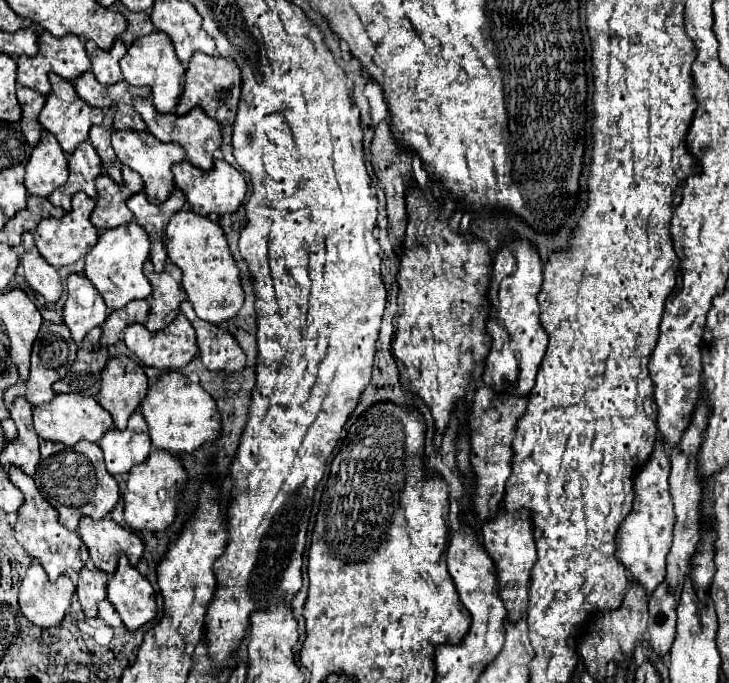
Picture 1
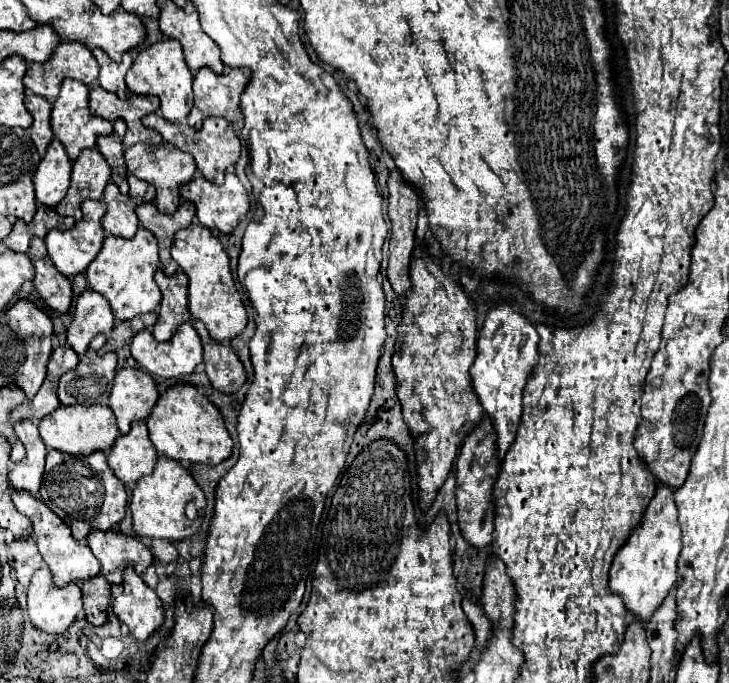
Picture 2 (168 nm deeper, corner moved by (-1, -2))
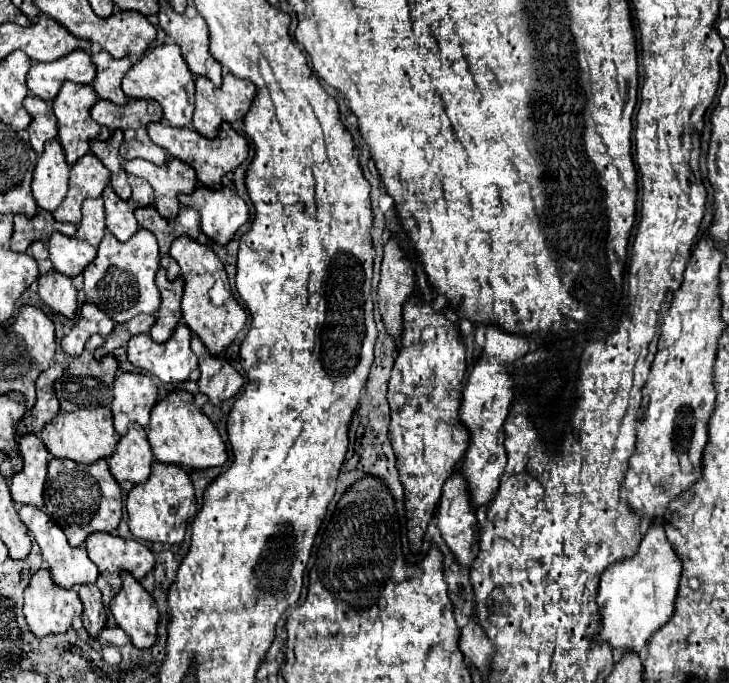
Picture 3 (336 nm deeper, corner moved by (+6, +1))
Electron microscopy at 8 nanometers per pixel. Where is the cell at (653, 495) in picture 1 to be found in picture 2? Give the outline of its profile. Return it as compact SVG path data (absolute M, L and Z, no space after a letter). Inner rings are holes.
M658 483L656 493L646 507L640 525L636 525L632 537L618 549L612 569L610 569L610 589L624 599L628 611L632 611L640 621L648 621L648 617L656 611L656 607L664 601L668 591L676 583L676 561L680 555L680 527L676 523L676 503L674 491Z

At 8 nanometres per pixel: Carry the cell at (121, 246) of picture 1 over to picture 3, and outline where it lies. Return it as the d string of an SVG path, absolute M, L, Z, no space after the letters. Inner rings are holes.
M139 228L137 234L127 242L119 242L111 232L107 232L103 242L99 244L97 258L83 272L83 292L89 298L89 302L99 306L119 324L131 320L137 314L155 314L161 306L159 288L155 284L159 258L161 256L157 238L149 230Z

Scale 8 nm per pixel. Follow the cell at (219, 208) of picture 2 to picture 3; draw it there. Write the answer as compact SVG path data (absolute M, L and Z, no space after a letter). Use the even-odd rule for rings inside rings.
M225 182L221 190L197 188L195 194L181 196L179 202L201 214L203 234L219 246L225 246L249 218L247 204L237 194L233 182Z

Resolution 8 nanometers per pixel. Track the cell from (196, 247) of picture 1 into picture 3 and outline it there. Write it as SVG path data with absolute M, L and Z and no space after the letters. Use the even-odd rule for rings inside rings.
M177 238L171 244L171 258L181 266L181 276L185 280L183 292L183 322L201 338L211 356L219 356L243 330L247 322L245 310L237 304L230 289L227 272L217 258L217 254L191 238Z

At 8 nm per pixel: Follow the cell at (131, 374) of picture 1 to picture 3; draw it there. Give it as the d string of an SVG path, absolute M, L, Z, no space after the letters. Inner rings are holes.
M121 372L115 378L113 390L113 420L117 434L127 434L129 422L137 422L145 428L149 424L151 408L159 400L157 384L147 374Z

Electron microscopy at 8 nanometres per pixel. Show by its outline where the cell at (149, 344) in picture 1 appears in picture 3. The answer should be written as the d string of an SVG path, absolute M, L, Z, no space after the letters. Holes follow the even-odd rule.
M181 322L177 326L175 334L165 344L153 342L149 334L137 334L137 338L131 338L129 340L127 358L129 358L129 362L133 366L137 366L141 370L147 370L149 374L157 376L163 382L185 382L189 378L189 374L193 370L197 370L197 356L193 354L189 342L191 342L191 330Z

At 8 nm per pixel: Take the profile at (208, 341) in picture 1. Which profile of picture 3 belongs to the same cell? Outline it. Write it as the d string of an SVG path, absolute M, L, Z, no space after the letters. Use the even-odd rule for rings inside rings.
M193 336L193 340L191 340L191 348L193 348L195 356L199 358L201 394L205 394L211 404L221 404L221 402L233 398L243 386L241 374L227 360L213 358L197 336Z

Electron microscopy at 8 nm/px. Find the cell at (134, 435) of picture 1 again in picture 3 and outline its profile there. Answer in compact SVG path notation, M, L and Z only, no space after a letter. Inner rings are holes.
M129 428L129 432L119 440L115 454L107 460L115 480L139 484L151 474L153 452L143 428Z

